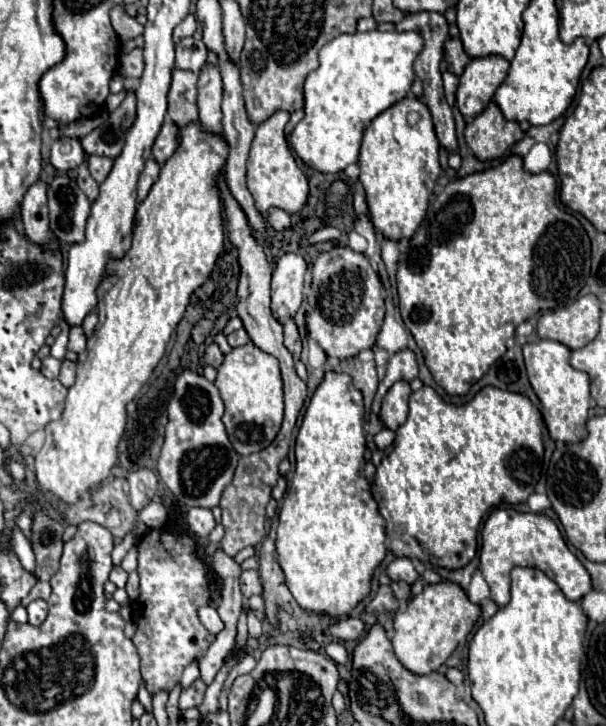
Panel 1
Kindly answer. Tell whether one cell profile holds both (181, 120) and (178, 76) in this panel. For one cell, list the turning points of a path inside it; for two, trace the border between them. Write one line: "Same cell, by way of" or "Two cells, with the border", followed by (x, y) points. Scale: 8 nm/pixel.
Same cell, by way of (178, 100)

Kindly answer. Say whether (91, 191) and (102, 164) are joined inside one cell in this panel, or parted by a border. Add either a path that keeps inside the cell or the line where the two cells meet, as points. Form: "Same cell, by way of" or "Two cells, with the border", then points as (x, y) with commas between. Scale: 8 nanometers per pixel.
Two cells, with the border (86, 160), (89, 164), (90, 174), (94, 177), (94, 180), (96, 180), (96, 182), (99, 185)

